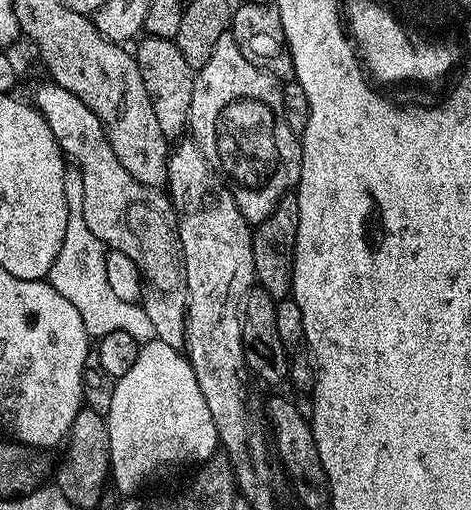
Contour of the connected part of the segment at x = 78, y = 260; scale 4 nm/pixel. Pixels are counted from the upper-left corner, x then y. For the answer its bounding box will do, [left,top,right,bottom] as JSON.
[49,168,112,339]

